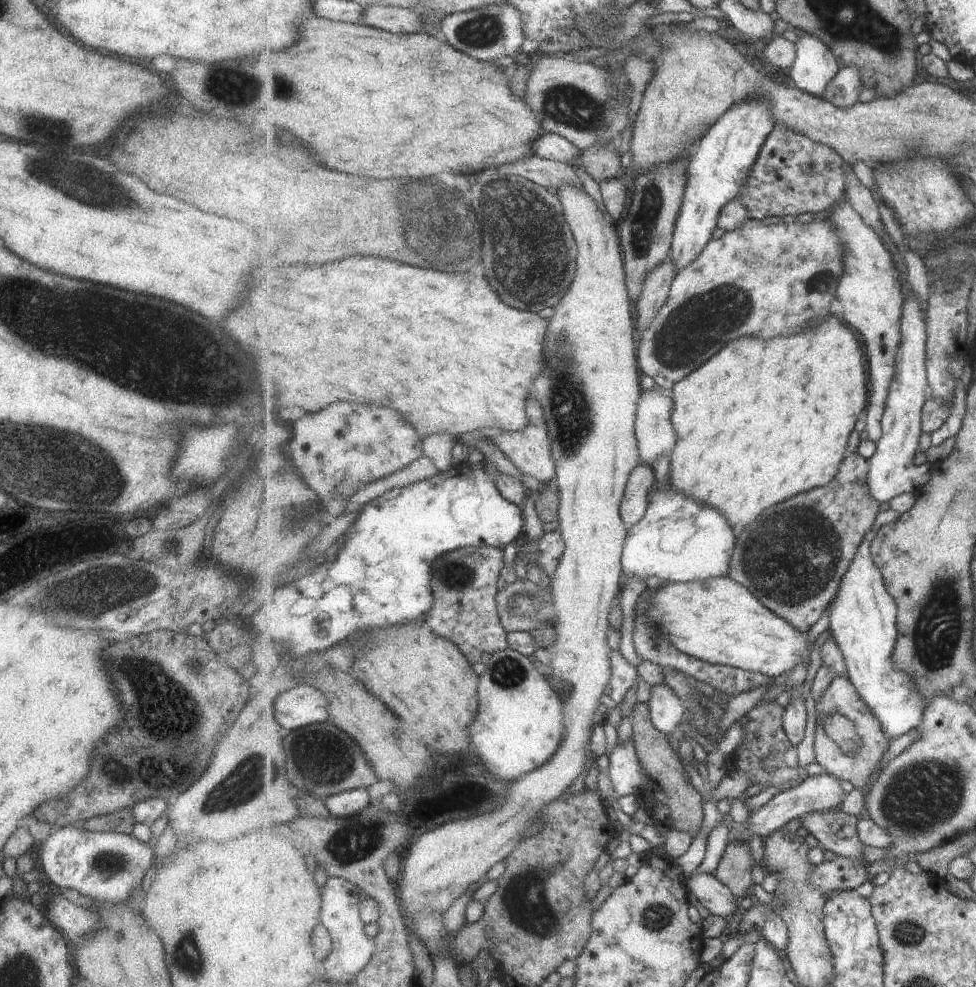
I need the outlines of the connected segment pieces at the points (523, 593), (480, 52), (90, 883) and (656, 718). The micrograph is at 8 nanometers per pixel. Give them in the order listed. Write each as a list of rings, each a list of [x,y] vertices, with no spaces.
[[[527,578],[500,590],[496,596],[502,625],[511,631],[527,631],[533,635],[547,626],[555,628],[557,611],[552,586]]]
[[[509,1],[453,13],[442,23],[443,39],[453,48],[478,61],[496,61],[504,56],[519,56],[526,37],[522,12]]]
[[[73,826],[53,827],[49,836],[35,845],[41,846],[41,850],[37,850],[37,859],[45,876],[53,884],[60,889],[71,888],[89,898],[105,902],[133,904],[133,892],[155,859],[153,846],[139,841],[133,835],[112,831],[83,831]]]
[[[665,682],[651,686],[649,702],[652,723],[666,735],[680,736],[677,726],[687,718],[687,708]]]

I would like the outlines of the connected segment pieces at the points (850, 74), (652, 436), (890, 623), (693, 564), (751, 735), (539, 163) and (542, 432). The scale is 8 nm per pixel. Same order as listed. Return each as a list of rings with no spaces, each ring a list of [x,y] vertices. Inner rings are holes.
[[[841,65],[842,69],[829,83],[823,98],[837,108],[850,109],[859,103],[859,94],[864,88],[859,71],[854,66]]]
[[[663,387],[647,389],[642,393],[636,420],[636,435],[640,446],[640,462],[651,463],[660,454],[669,456],[676,445],[676,430],[672,423],[675,405],[671,393]]]
[[[889,508],[876,516],[874,527],[865,535],[854,561],[840,582],[829,616],[829,632],[844,654],[848,677],[861,698],[874,710],[889,738],[915,730],[923,722],[925,710],[914,680],[892,663],[899,634],[896,619],[898,604],[889,594],[884,574],[872,557],[872,544],[881,528],[899,521],[901,515]]]
[[[669,482],[665,484],[658,486],[654,492],[650,492],[650,503],[643,520],[628,529],[622,556],[622,566],[627,578],[635,576],[645,582],[649,576],[656,576],[672,583],[688,583],[708,578],[729,577],[739,531],[736,531],[729,524],[726,516],[716,508],[698,503],[684,493],[677,492]],[[667,483],[669,490],[665,490],[664,487]]]
[[[774,700],[767,704],[759,704],[751,709],[739,722],[744,725],[746,732],[743,742],[736,748],[735,759],[737,757],[737,768],[733,770],[743,769],[750,772],[754,784],[767,784],[769,786],[780,786],[780,791],[792,789],[801,784],[797,782],[797,778],[809,778],[807,770],[804,767],[781,767],[770,771],[765,761],[785,754],[792,746],[788,734],[784,729],[784,712],[786,707],[781,707]]]
[[[533,155],[497,167],[495,176],[517,175],[549,189],[553,193],[565,185],[583,189],[583,182],[575,174],[571,164],[560,163]]]
[[[529,400],[526,405],[529,417],[528,427],[520,431],[501,431],[491,440],[520,472],[524,472],[525,475],[532,476],[544,484],[551,484],[555,482],[558,474],[552,457],[552,442],[547,419],[539,402]]]

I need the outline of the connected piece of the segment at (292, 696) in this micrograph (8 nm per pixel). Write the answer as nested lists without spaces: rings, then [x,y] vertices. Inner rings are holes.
[[[295,685],[283,694],[275,694],[275,700],[273,715],[286,734],[329,720],[330,700],[313,685]]]

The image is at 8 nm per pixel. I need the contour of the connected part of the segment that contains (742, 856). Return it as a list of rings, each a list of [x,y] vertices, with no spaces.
[[[731,841],[727,848],[716,877],[725,883],[736,897],[743,896],[754,885],[753,866],[757,862],[751,858],[749,846],[743,841]]]

